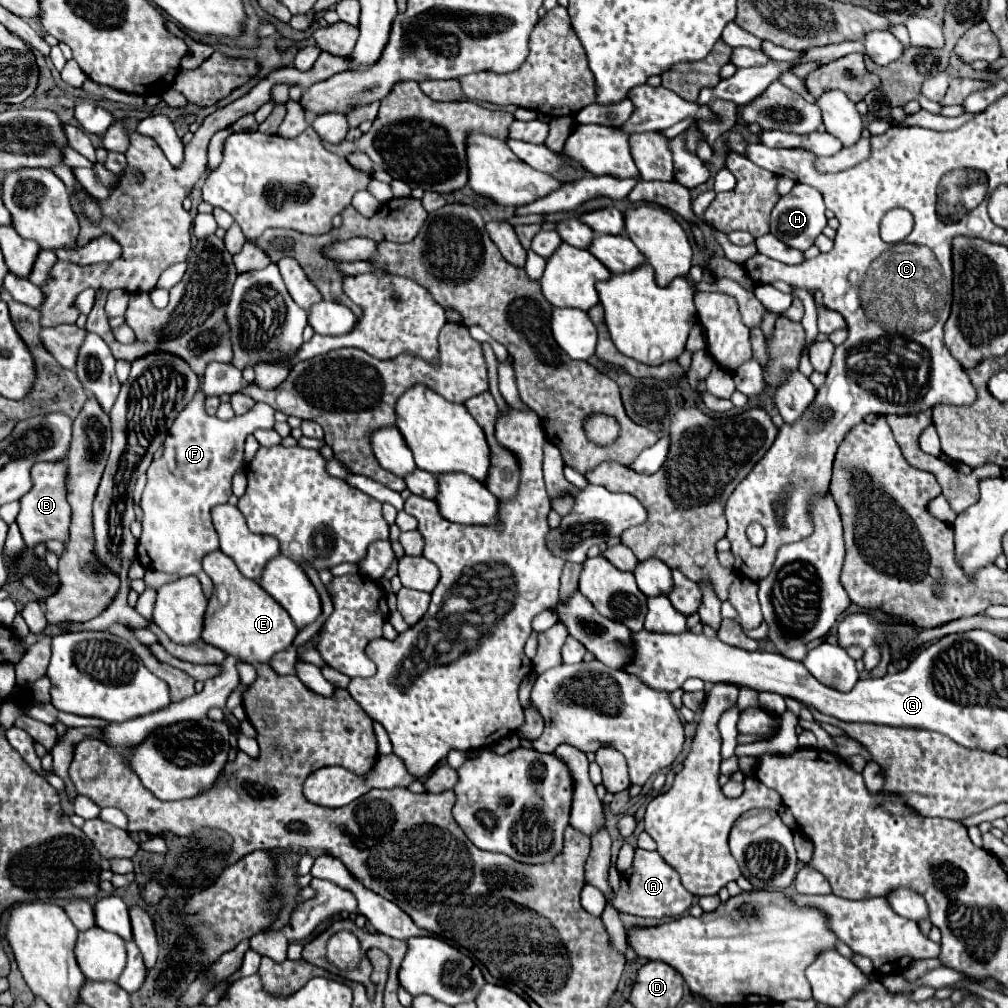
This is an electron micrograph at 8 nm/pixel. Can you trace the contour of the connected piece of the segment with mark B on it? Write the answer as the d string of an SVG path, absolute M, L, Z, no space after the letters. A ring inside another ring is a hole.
M39 461L31 469L33 489L19 499L21 511L17 515L17 525L21 529L23 541L29 549L47 541L61 541L63 545L69 541L69 525L71 525L71 505L67 501L67 461Z

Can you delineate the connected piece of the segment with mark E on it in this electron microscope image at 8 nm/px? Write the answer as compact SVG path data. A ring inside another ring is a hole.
M213 551L203 559L203 569L213 579L215 585L213 597L217 599L223 597L221 601L223 605L219 605L215 613L213 613L213 597L209 599L207 625L205 633L201 635L205 643L215 645L227 655L233 655L239 661L253 665L269 663L273 655L293 645L293 639L297 637L297 627L293 625L289 613L285 613L285 609L281 609L281 605L277 605L277 601L273 601L273 597L269 597L257 581L241 575L231 557L227 557L221 551Z

